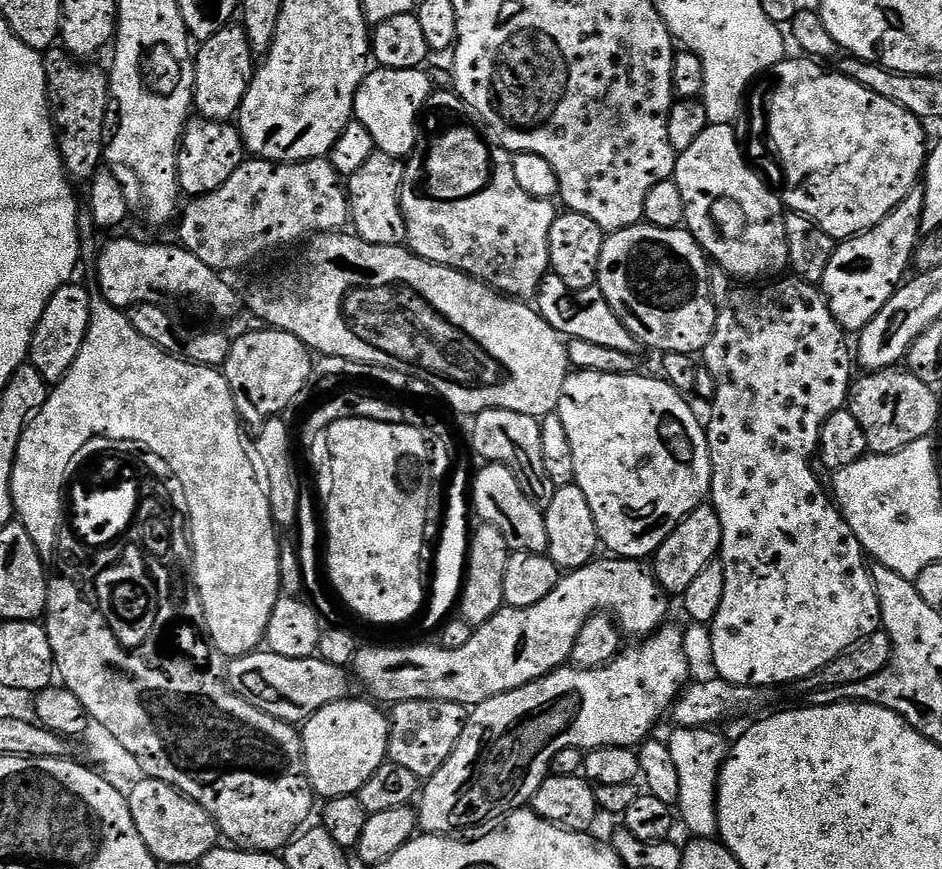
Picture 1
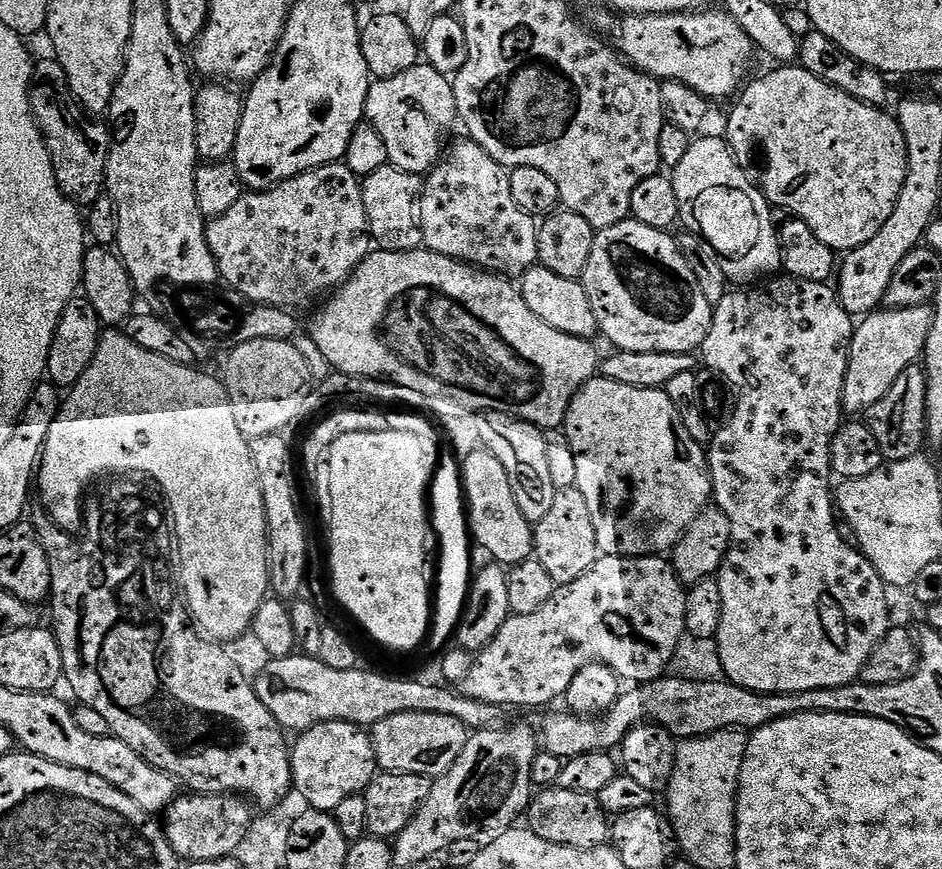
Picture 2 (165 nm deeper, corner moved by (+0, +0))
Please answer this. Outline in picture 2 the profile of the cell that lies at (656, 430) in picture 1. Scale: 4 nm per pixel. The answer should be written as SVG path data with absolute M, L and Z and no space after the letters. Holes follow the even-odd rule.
M603 378L587 380L574 394L568 407L568 413L562 425L564 437L570 442L570 450L574 450L574 474L576 487L586 498L586 507L590 510L590 522L594 522L596 547L606 556L659 556L671 553L680 541L680 535L688 529L690 522L698 518L698 514L709 507L712 494L712 478L708 475L708 457L705 449L690 434L686 434L686 426L682 426L682 418L678 418L678 410L674 410L674 402L670 402L664 388L639 388L638 386L622 386L622 382L610 382Z

